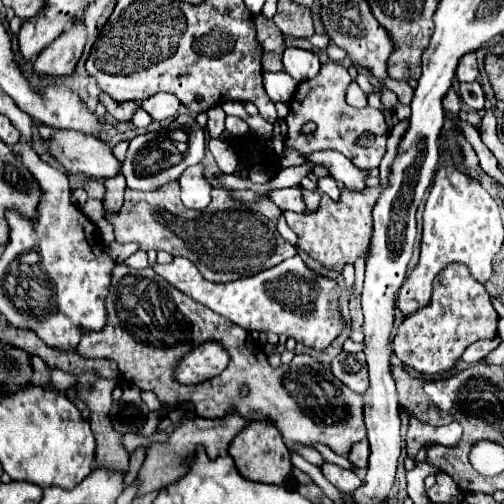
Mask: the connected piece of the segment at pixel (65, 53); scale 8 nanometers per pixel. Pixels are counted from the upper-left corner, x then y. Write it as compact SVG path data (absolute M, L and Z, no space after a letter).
M77 19L71 27L67 27L33 63L35 75L47 77L67 77L75 73L77 61L83 55L85 47L85 23Z

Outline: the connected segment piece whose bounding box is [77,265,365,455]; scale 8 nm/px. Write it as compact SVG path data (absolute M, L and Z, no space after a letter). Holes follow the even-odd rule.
M117 265L111 273L111 287L105 299L105 307L107 307L105 327L101 331L85 331L79 341L77 353L81 357L91 357L91 359L101 359L101 357L113 359L119 367L119 373L127 381L135 383L141 391L153 391L165 407L177 407L177 405L191 401L195 403L197 415L205 419L221 419L229 413L237 413L247 421L271 419L287 443L309 445L317 441L317 443L329 445L331 451L337 455L347 455L353 443L359 443L361 439L365 439L363 395L351 391L341 381L337 381L329 365L313 359L311 355L295 355L289 365L271 367L263 349L249 335L249 331L225 321L225 317L217 317L205 305L181 293L179 289L169 285L163 277L157 277L157 273L153 273L151 267L129 269L127 265ZM205 341L217 341L219 345L223 345L223 349L229 353L227 367L217 377L197 383L197 385L183 385L175 381L173 373L181 357L185 357L189 351L197 349ZM243 387L247 387L245 395L241 391Z

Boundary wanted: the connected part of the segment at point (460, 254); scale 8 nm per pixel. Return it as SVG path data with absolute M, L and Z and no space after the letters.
M447 159L445 165L437 169L437 175L429 189L429 197L423 209L423 237L419 263L403 281L395 299L395 311L407 317L429 305L431 283L435 275L451 261L465 263L477 281L487 283L493 273L493 257L501 249L501 243L503 225L497 203L481 187L481 183L469 181L469 177L465 177L465 173L455 167L451 159Z

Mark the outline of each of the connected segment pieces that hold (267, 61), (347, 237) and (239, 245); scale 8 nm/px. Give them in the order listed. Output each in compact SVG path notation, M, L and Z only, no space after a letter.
M261 15L253 17L253 25L255 25L257 41L263 49L263 59L261 59L263 71L273 71L273 73L283 71L281 53L285 51L285 43L283 43L283 35L279 27L271 19L265 21L265 17Z
M403 119L391 129L391 135L387 139L387 151L379 165L379 185L377 187L365 187L363 191L351 191L351 189L343 187L339 201L333 201L331 197L323 195L319 211L313 215L301 215L301 213L293 213L293 211L289 213L289 227L299 235L299 249L305 251L311 259L319 261L321 265L329 267L335 273L343 271L343 267L349 263L349 255L359 255L359 257L367 259L369 247L371 247L371 235L373 235L371 211L373 211L375 201L379 199L379 195L383 193L383 189L389 183L391 165L397 157L399 141L403 139L407 127L409 127L409 123L407 123L407 119Z
M177 181L163 185L153 193L137 193L127 189L123 209L117 215L107 217L107 221L115 227L117 243L137 243L141 251L159 249L175 235L171 255L187 257L199 267L199 273L213 283L229 283L251 277L297 253L293 245L283 241L275 221L231 201L223 187L211 189L211 203L201 211L187 209L181 203L181 187Z

